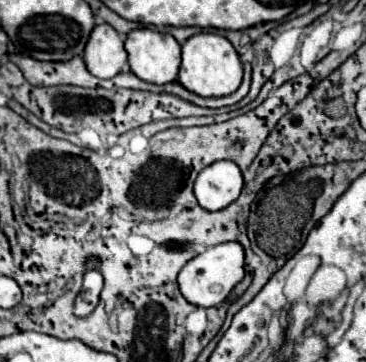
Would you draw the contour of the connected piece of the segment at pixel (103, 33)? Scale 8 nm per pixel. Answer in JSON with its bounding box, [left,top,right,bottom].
[83,23,127,79]

